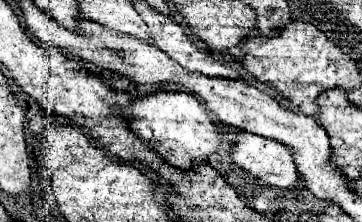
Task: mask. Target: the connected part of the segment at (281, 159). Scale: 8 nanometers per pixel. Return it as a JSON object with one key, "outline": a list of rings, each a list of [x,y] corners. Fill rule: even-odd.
{"outline":[[[242,132],[232,150],[232,160],[252,176],[276,188],[290,190],[300,182],[294,150],[276,140]]]}

